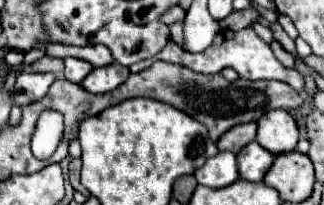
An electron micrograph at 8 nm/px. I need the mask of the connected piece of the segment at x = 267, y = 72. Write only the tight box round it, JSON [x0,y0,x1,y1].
[129,28,305,92]

